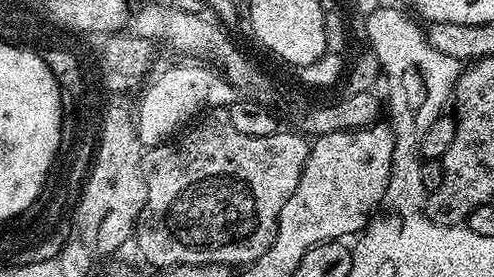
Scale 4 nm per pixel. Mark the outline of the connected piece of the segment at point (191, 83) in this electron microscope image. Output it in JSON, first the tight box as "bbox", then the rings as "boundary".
{"bbox":[137,66,238,147],"boundary":[[[183,66],[165,71],[148,89],[137,106],[137,134],[144,147],[155,147],[178,133],[207,109],[229,108],[238,99],[235,86],[226,79],[199,66]]]}

